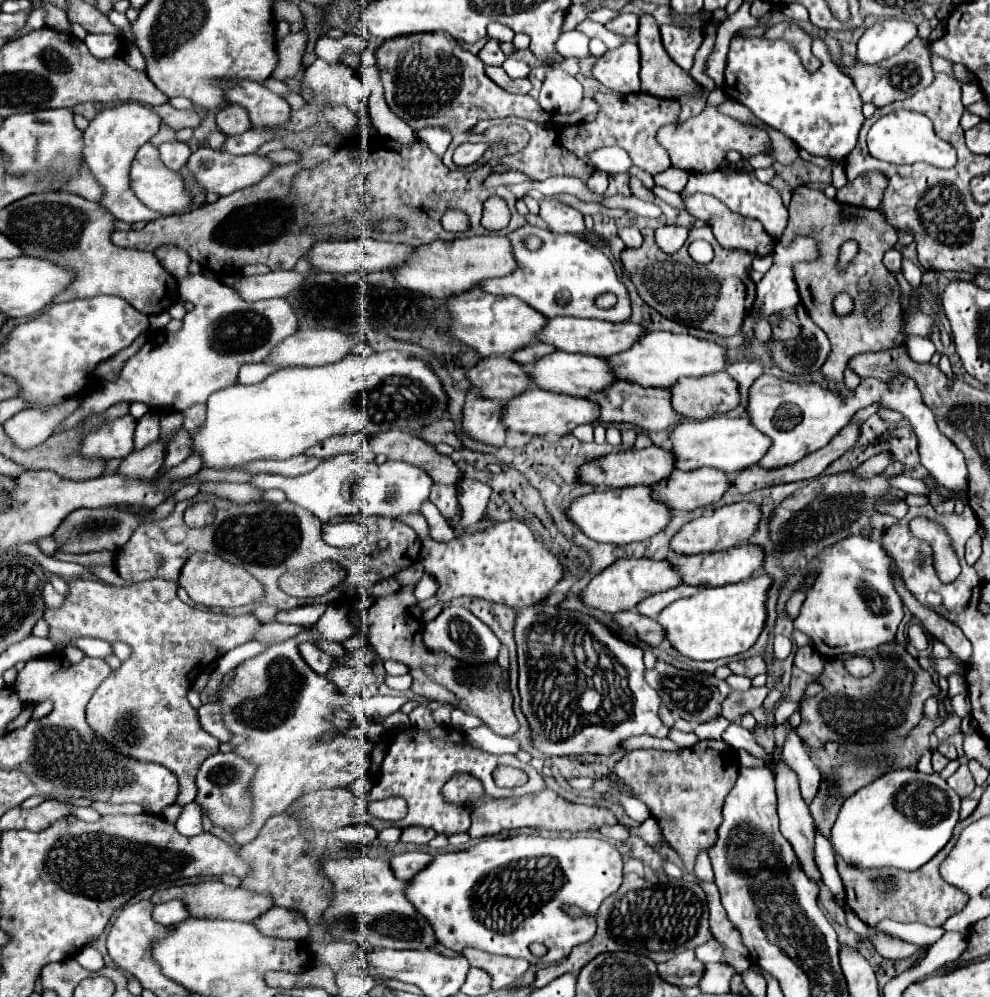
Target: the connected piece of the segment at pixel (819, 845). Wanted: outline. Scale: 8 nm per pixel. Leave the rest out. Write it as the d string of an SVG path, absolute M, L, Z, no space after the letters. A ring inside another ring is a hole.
M821 833L815 835L815 857L817 857L817 867L821 871L821 877L823 877L823 883L827 885L827 889L831 893L843 893L843 881L837 873L837 861L835 861L833 847L831 847L829 839Z

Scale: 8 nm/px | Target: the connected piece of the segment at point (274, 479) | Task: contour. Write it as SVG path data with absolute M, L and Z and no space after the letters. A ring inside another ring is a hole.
M353 453L335 455L323 461L315 471L299 477L257 473L251 483L255 487L261 487L263 491L281 489L289 501L305 507L323 523L331 521L337 515L379 515L401 519L401 515L421 513L421 507L429 501L429 493L433 487L433 479L417 465L405 461L385 461L383 465L377 465L373 461L355 457Z

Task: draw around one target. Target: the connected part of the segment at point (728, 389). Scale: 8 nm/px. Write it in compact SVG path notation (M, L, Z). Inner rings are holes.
M725 373L703 375L701 379L681 379L671 389L671 403L685 419L709 419L725 415L739 403L737 383Z

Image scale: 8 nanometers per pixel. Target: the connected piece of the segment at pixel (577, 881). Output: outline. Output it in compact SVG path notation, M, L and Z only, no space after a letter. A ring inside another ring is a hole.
M515 835L507 839L483 839L481 843L451 853L433 855L431 863L421 869L405 887L405 897L413 901L417 913L429 919L433 933L441 945L461 953L465 947L479 947L479 951L491 955L507 955L527 959L531 965L557 963L565 959L579 943L589 941L595 935L595 919L591 919L601 903L613 895L623 883L623 859L621 853L603 839L591 837L535 837ZM563 905L575 905L585 911L587 919L571 919L561 911ZM531 943L547 945L547 955L537 959L529 953Z

